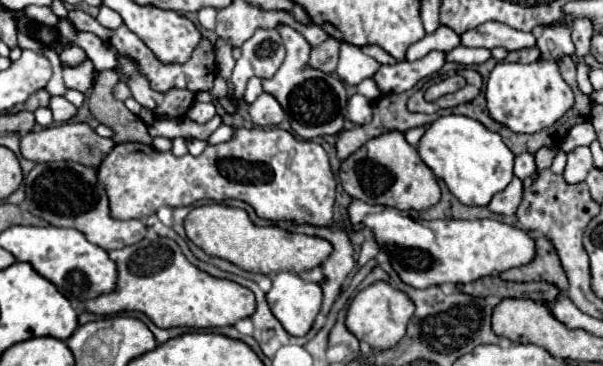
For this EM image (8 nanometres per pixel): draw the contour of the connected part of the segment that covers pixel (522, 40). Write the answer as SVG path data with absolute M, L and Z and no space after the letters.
M498 21L482 23L480 27L474 27L472 31L462 33L460 39L464 47L486 47L486 49L504 47L506 51L520 51L520 49L536 47L534 33L518 31Z

